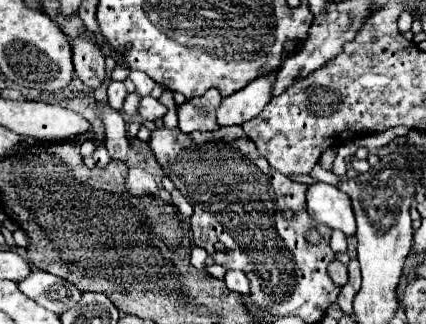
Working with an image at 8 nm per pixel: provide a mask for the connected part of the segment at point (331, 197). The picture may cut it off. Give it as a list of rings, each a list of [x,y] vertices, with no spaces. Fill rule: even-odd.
[[[317,182],[307,190],[307,212],[315,222],[341,230],[347,238],[355,236],[355,216],[351,200],[335,186]]]

